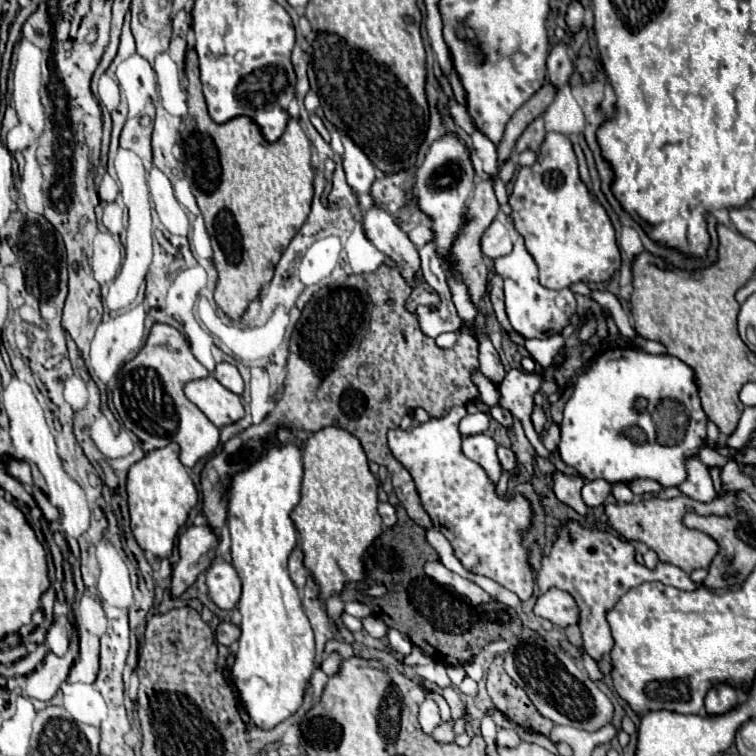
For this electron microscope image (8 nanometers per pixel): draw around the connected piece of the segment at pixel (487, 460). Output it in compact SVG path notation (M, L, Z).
M473 434L463 438L463 454L481 464L493 482L501 476L501 462L497 458L497 444L487 434Z

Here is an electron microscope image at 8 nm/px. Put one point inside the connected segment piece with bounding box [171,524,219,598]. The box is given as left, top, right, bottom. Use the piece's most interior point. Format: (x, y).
(197, 546)

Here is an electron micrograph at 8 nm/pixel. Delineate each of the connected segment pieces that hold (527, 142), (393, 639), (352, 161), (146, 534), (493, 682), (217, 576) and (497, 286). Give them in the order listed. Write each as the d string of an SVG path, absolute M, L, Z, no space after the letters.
M537 118L533 120L527 130L521 134L521 138L517 140L517 152L523 152L523 150L533 150L537 152L541 142L545 140L545 126L543 126L543 118Z
M391 628L387 638L389 638L393 650L397 650L401 656L409 656L409 654L411 654L411 650L413 650L413 642L411 642L405 634L401 634L401 632L397 632L397 630Z
M343 136L343 146L345 146L345 156L343 156L343 166L347 174L347 184L351 186L353 194L369 194L371 184L375 182L375 168L369 164L369 158L349 140Z
M171 442L161 450L149 452L143 460L133 464L127 478L127 494L131 530L137 544L157 558L169 558L173 554L179 530L185 526L191 508L199 500L187 468L179 462L179 444Z
M495 656L495 660L489 666L487 690L499 712L503 712L507 718L517 722L521 728L549 738L549 732L555 724L543 718L529 700L529 696L525 694L525 690L519 688L513 678L509 678L509 674L503 670L501 656Z
M217 562L209 568L205 584L215 606L223 610L233 610L241 596L241 580L229 562Z
M495 274L491 280L489 280L489 298L491 298L491 304L493 304L493 310L495 310L495 316L501 324L503 330L507 332L513 332L513 328L509 328L509 320L505 316L505 304L503 304L503 278L499 274Z

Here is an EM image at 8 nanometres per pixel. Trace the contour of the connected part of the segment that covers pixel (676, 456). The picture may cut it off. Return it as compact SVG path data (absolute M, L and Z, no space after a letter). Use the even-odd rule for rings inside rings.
M615 346L601 350L577 376L573 394L569 396L563 410L559 454L563 462L573 466L589 482L603 478L615 484L649 478L659 482L663 488L677 488L687 478L685 460L697 458L699 450L705 446L705 436L707 414L701 406L695 370L671 354L655 356L647 352L637 352L633 348ZM639 396L647 398L649 404L657 404L663 398L673 398L685 404L691 422L683 444L673 448L659 446L653 440L645 444L633 444L629 438L623 436L625 424L637 424L633 402ZM599 426L617 426L617 440L611 442L599 436Z

